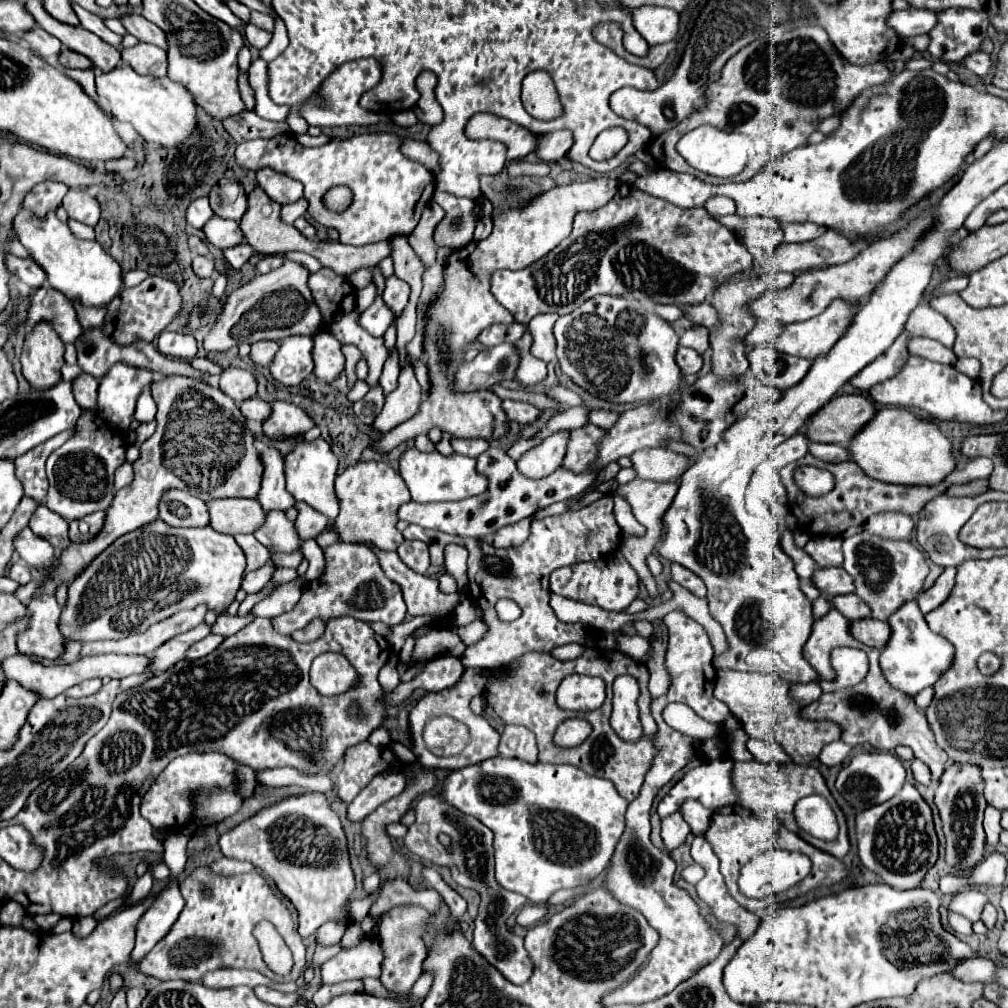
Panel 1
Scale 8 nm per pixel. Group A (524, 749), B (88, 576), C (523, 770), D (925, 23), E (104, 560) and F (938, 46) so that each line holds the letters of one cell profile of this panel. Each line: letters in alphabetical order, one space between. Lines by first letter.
A
B E
C
D
F

